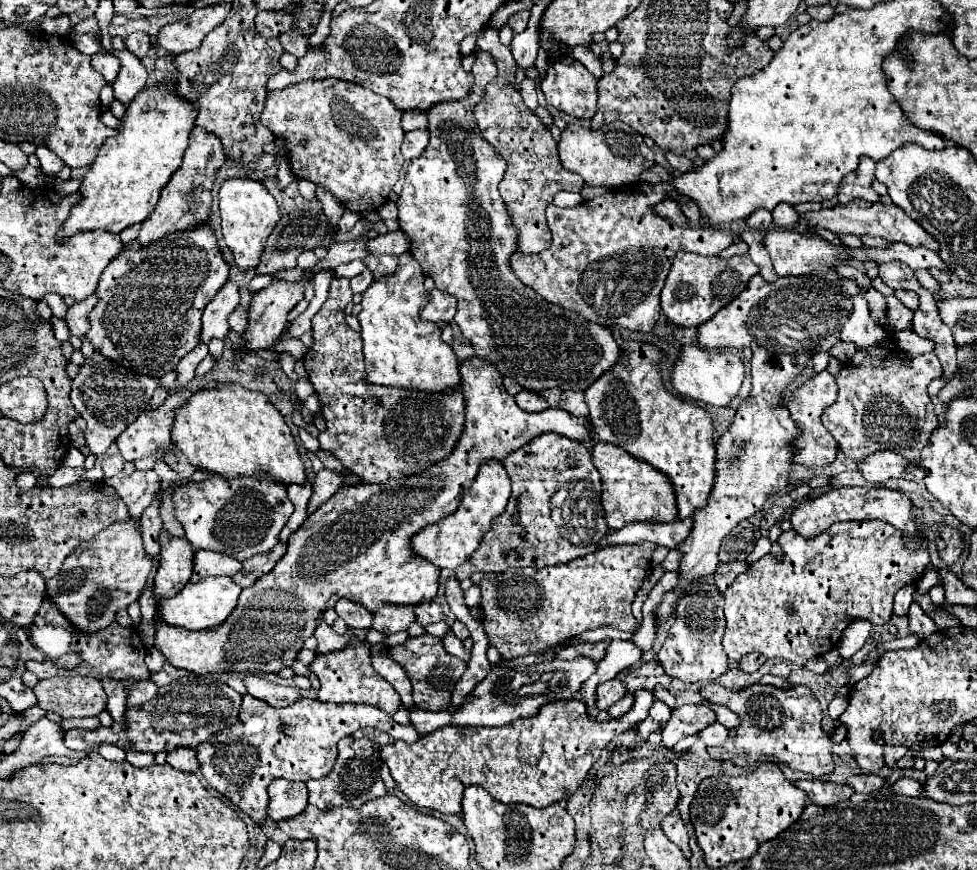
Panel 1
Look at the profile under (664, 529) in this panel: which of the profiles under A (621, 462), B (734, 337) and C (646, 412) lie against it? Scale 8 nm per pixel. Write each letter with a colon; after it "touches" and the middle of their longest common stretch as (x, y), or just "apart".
A: touches (642, 520)
B: touches (688, 533)
C: touches (684, 518)

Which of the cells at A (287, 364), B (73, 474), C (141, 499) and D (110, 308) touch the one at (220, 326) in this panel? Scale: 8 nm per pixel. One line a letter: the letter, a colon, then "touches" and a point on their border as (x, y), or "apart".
A: apart
B: apart
C: apart
D: touches (205, 308)

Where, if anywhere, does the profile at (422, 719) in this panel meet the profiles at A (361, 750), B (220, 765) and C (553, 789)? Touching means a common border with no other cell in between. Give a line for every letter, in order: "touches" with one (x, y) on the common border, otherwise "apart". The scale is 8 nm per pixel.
A: apart
B: touches (415, 729)
C: touches (436, 729)

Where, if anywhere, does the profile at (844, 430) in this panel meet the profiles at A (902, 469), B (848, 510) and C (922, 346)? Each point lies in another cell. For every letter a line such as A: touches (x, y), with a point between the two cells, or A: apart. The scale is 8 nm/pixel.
A: touches (886, 450)
B: apart
C: touches (906, 353)

